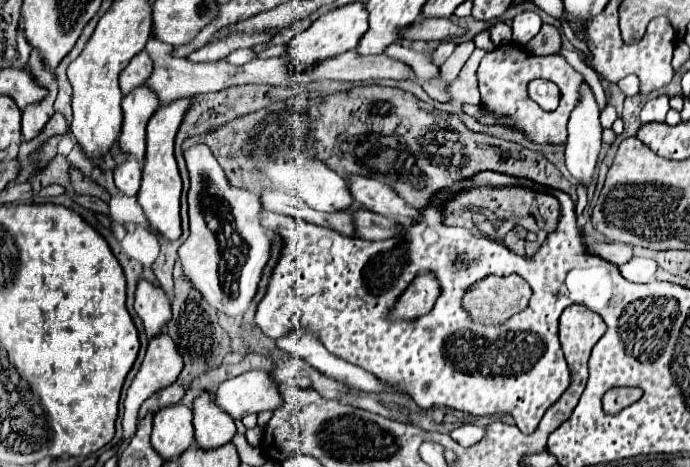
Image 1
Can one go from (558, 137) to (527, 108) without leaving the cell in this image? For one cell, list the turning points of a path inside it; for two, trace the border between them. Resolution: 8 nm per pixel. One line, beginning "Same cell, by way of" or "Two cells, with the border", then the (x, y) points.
Same cell, by way of (535, 131)

